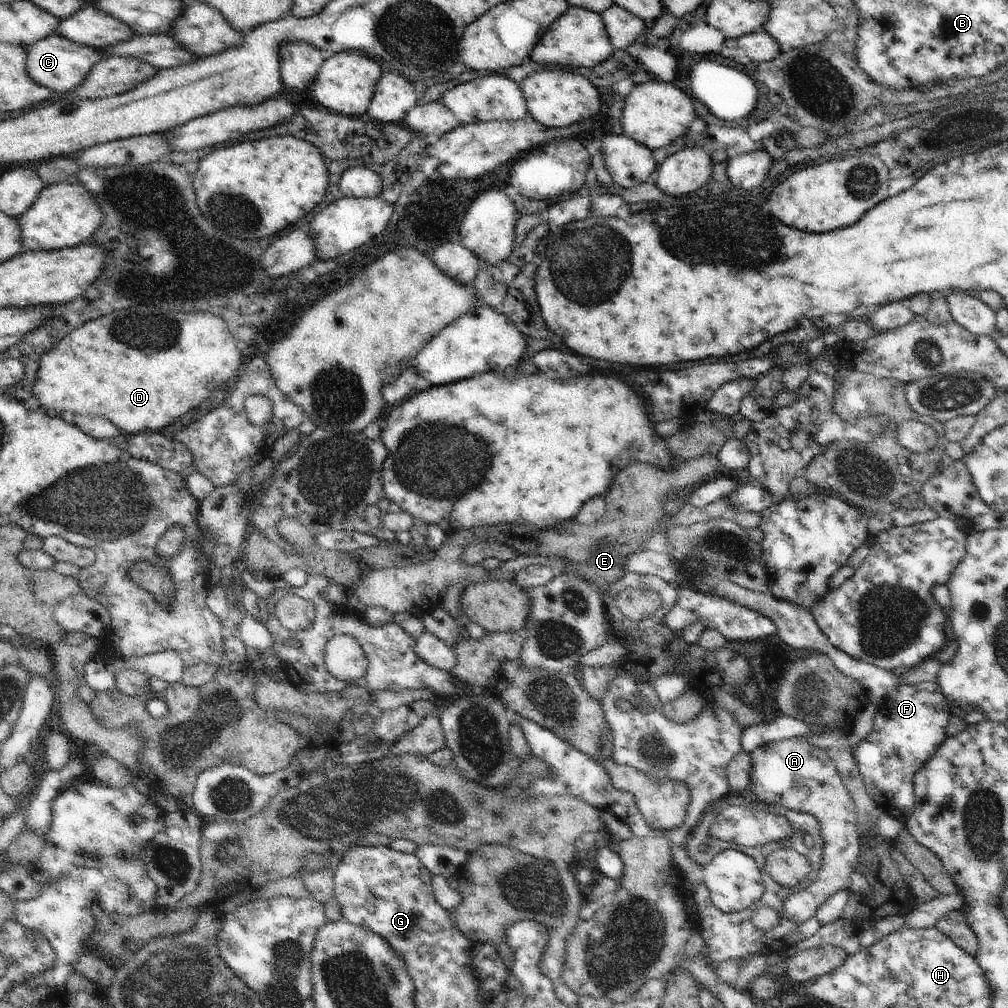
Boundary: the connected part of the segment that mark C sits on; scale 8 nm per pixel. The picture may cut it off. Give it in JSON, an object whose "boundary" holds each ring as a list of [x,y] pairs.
{"boundary":[[[54,34],[27,48],[26,68],[39,85],[54,92],[68,93],[84,84],[92,68],[101,60],[102,53],[99,49]]]}

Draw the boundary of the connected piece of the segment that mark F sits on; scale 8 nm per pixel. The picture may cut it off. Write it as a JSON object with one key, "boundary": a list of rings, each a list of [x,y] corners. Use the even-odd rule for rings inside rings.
{"boundary":[[[937,682],[900,685],[890,689],[882,702],[875,707],[877,711],[873,720],[872,732],[854,747],[853,753],[871,799],[888,815],[904,822],[914,808],[914,775],[930,757],[934,756],[940,745],[948,738],[946,727],[951,712],[946,702],[946,695]]]}

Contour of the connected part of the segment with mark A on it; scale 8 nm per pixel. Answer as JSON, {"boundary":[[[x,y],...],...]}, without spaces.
{"boundary":[[[804,736],[768,742],[751,753],[753,762],[748,793],[758,805],[780,805],[815,816],[823,838],[823,857],[816,881],[790,895],[784,902],[785,915],[804,923],[816,914],[818,906],[838,890],[848,889],[850,876],[859,862],[860,838],[857,833],[858,809],[842,782],[836,763]]]}

